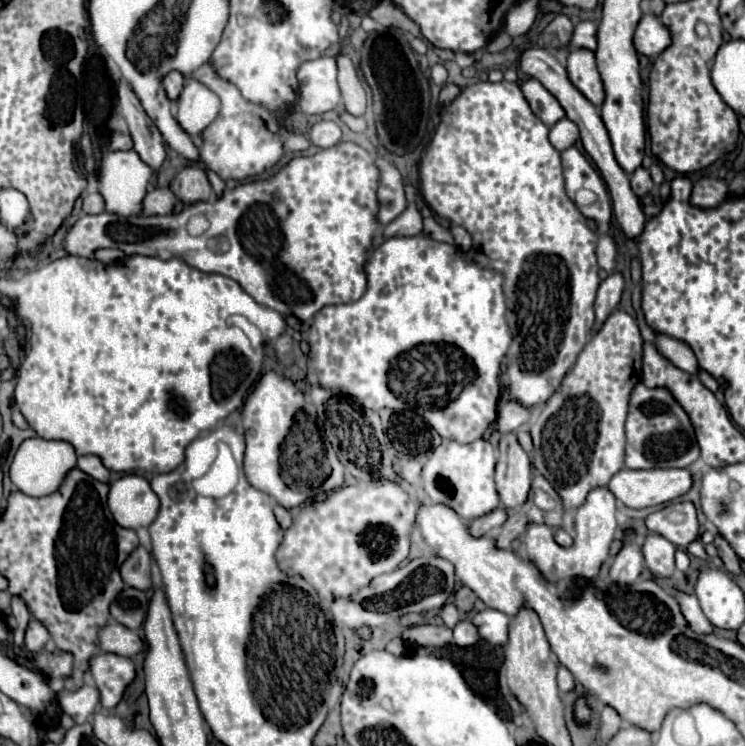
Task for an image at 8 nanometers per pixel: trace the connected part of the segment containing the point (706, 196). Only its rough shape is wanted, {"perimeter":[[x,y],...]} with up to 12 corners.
{"perimeter":[[700,179],[694,187],[692,205],[702,209],[726,199],[724,179]]}

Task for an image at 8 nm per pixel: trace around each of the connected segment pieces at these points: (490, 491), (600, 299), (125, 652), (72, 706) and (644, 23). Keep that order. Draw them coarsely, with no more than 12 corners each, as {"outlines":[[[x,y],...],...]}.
{"outlines":[[[444,441],[424,491],[462,519],[500,505],[488,441]],[[620,273],[600,283],[594,301],[596,333],[620,301],[624,281]],[[118,621],[100,631],[100,649],[134,657],[144,649],[138,633]],[[84,685],[58,703],[78,725],[96,713],[100,693]],[[652,13],[642,15],[634,47],[656,57],[672,41],[670,31]]]}

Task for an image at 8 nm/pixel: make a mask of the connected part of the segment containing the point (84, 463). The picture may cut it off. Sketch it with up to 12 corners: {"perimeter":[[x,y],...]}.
{"perimeter":[[94,455],[78,457],[78,469],[106,483],[110,471]]}

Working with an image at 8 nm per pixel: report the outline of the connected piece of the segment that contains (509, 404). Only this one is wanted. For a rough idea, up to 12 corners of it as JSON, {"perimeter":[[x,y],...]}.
{"perimeter":[[508,399],[498,405],[496,429],[516,431],[532,409]]}

